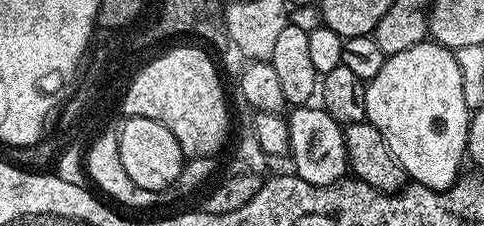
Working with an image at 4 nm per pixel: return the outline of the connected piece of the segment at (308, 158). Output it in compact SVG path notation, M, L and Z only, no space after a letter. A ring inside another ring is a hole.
M310 103L290 108L288 160L293 160L292 172L312 185L336 185L350 172L349 156L342 126L323 107Z

